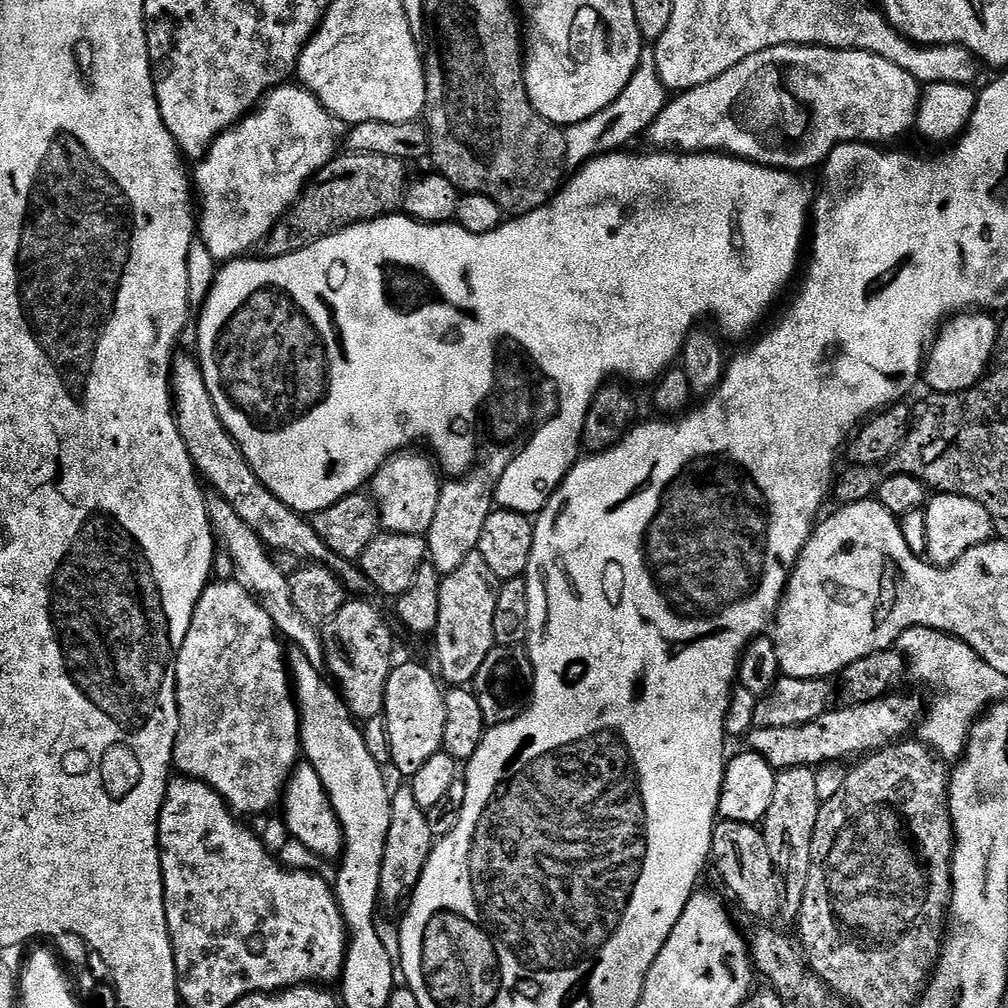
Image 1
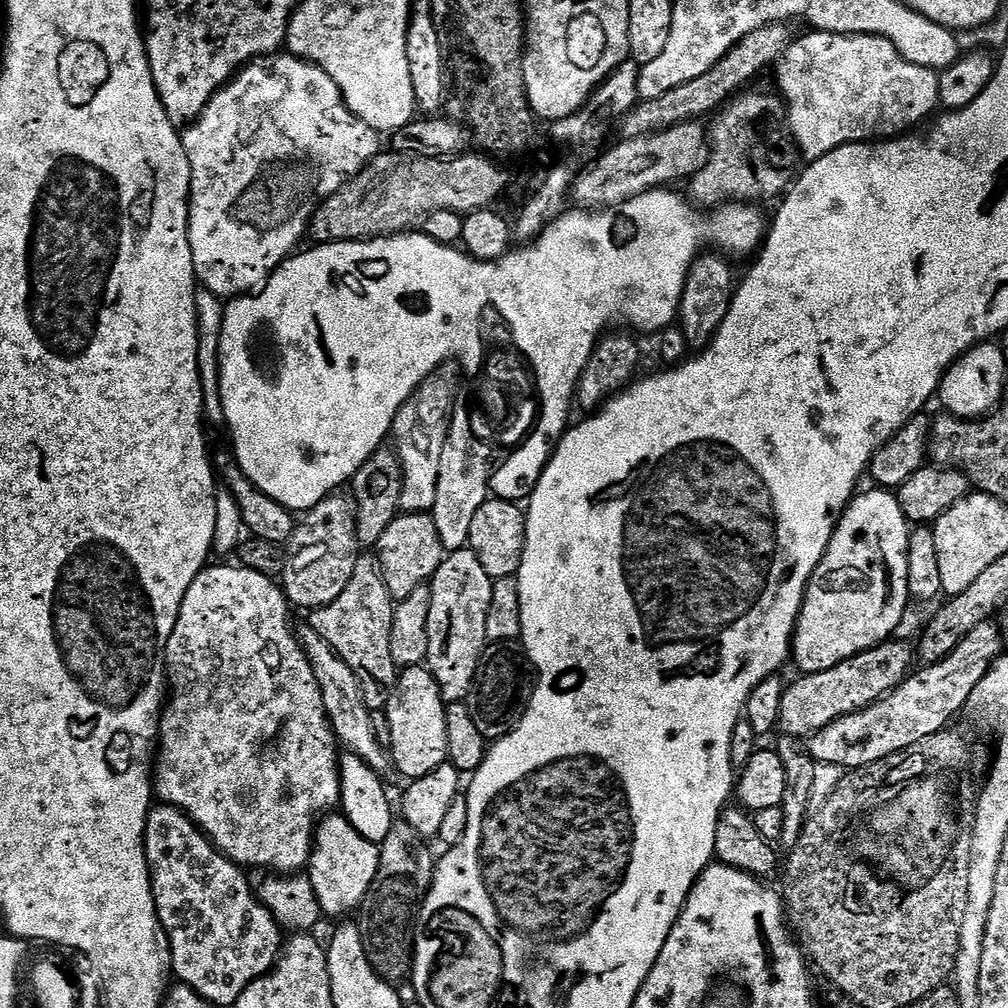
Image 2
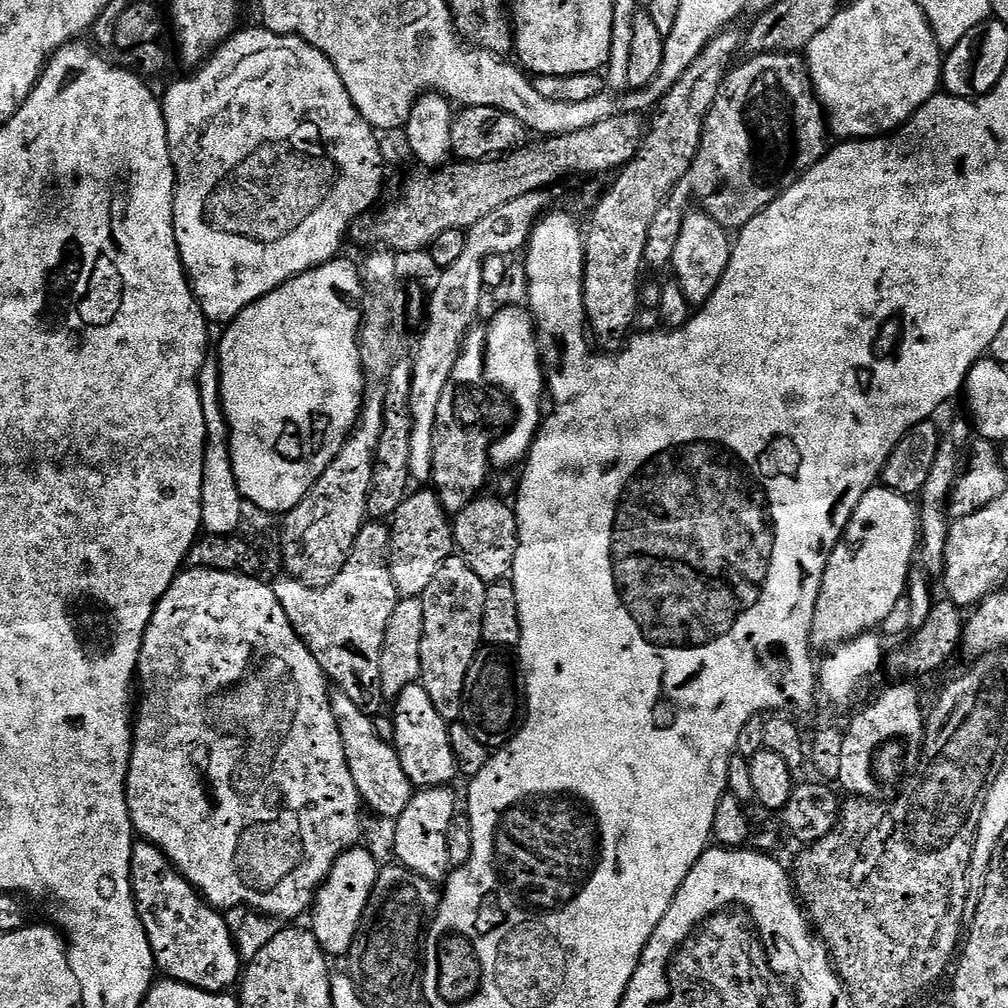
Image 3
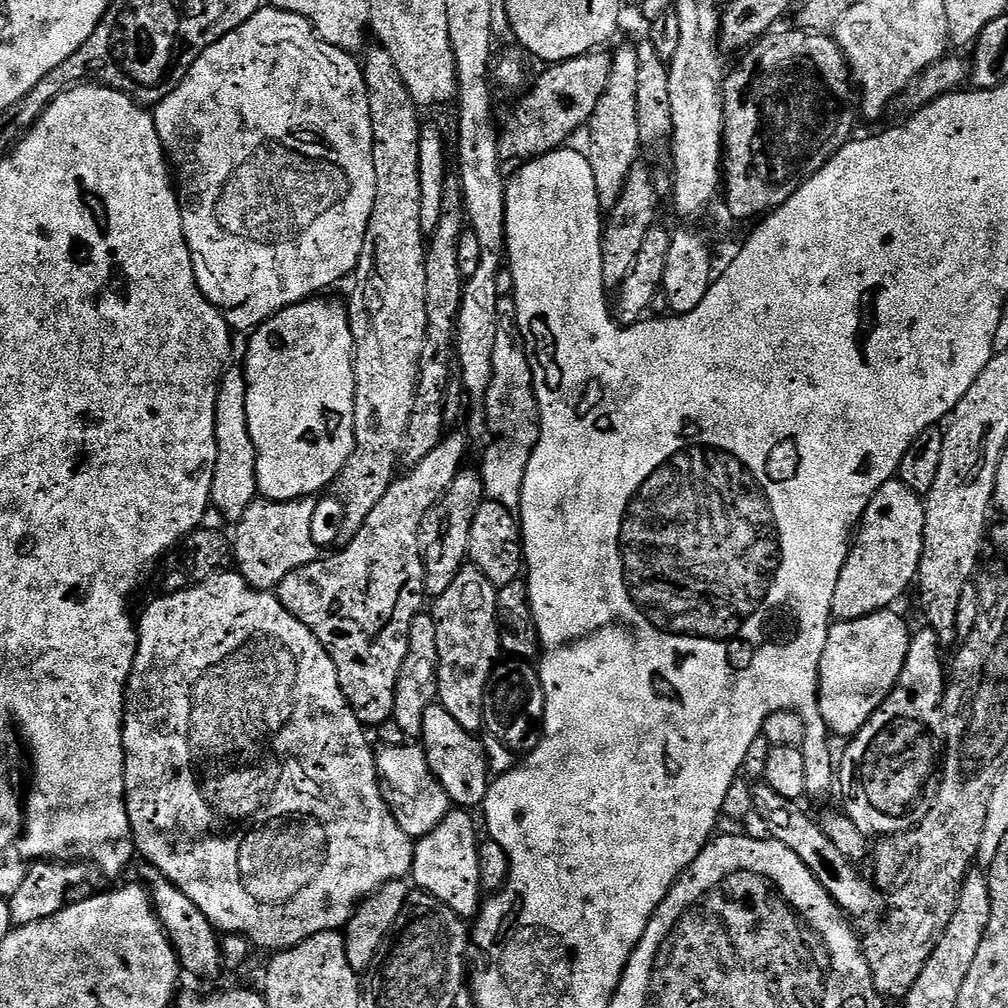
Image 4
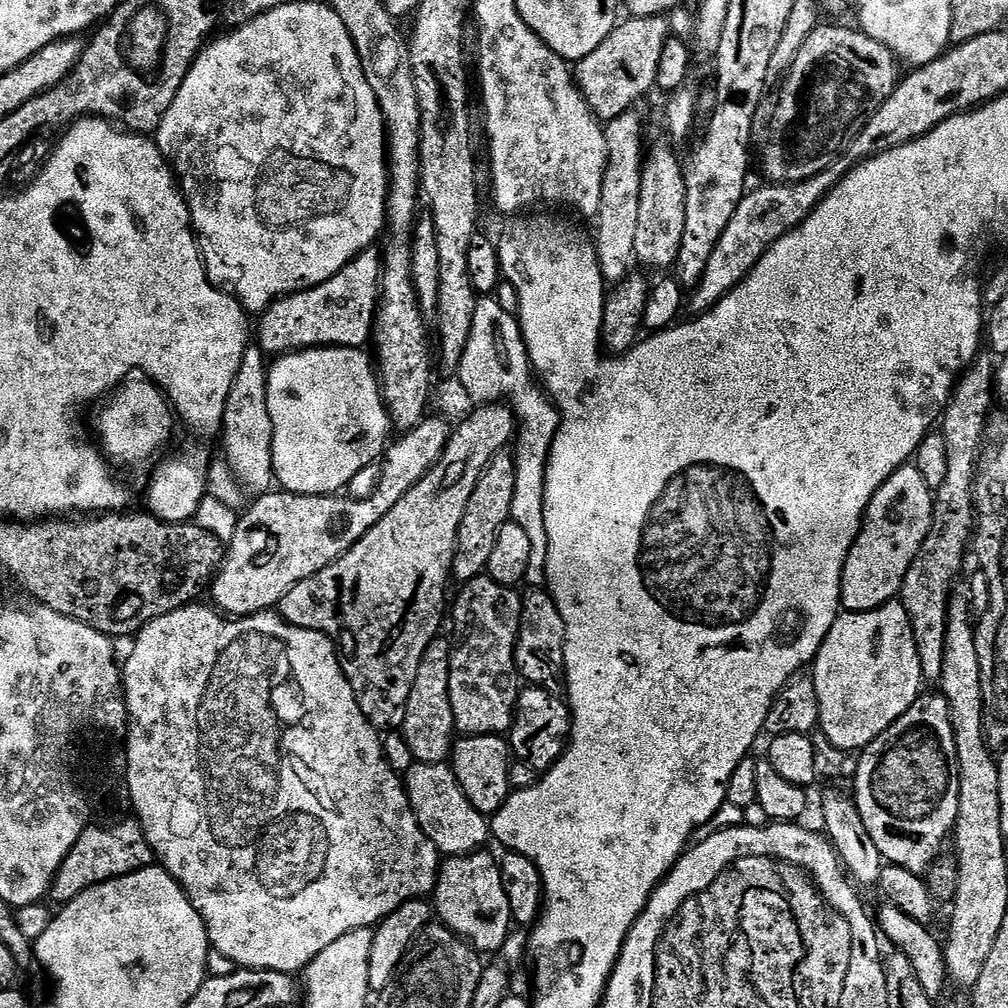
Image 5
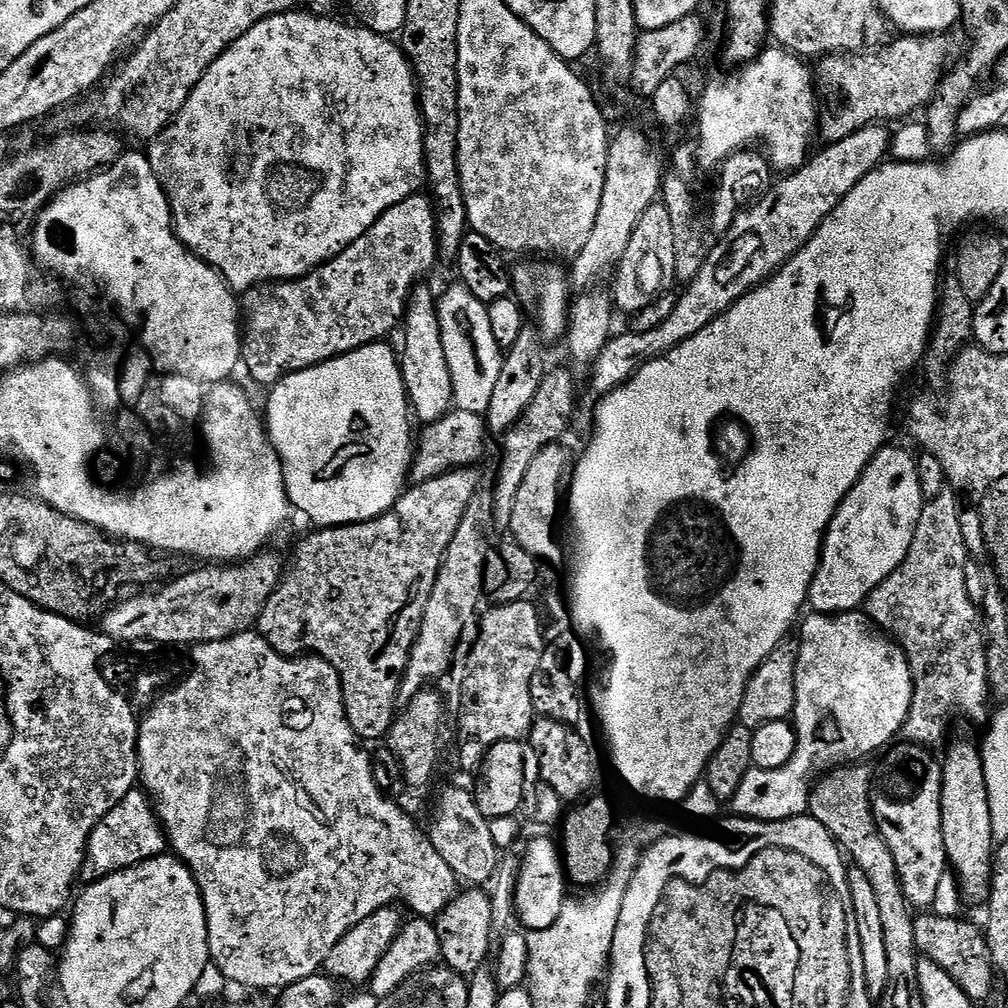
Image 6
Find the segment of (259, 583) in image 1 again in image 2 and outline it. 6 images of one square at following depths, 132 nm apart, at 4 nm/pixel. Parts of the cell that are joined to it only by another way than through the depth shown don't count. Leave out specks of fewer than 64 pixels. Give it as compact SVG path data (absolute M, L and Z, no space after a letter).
M310 626L299 631L298 639L307 655L314 676L322 690L323 705L326 706L328 720L332 724L332 731L337 737L337 741L353 756L358 756L364 764L370 766L376 772L387 773L391 769L391 755L380 746L378 736L372 724L372 714L364 704L363 692L356 676L340 656L337 656L331 646Z

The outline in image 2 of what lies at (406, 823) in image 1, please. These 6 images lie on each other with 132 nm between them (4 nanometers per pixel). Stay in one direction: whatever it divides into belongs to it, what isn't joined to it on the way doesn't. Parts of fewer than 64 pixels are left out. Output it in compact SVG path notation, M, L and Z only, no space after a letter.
M393 822L390 834L386 834L379 844L378 874L358 909L360 933L370 966L389 982L407 981L412 974L416 919L420 916L436 873L434 855L424 844L427 844L425 837L418 835L409 824Z

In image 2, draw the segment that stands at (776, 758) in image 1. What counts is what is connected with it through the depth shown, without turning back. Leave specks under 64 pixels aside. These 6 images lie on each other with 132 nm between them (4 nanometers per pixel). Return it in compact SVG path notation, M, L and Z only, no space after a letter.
M985 622L974 626L966 639L958 642L952 653L937 664L929 664L921 667L921 672L913 671L905 676L897 688L866 710L846 714L830 722L830 726L822 726L822 730L807 737L808 755L817 765L829 764L832 768L840 768L839 770L851 770L898 754L914 746L914 742L930 738L930 734L945 731L951 725L948 723L963 708L965 711L969 707L968 699L970 694L974 694L974 686L978 686L982 678L986 678L986 674L1001 655L1000 632L994 625L995 623Z

